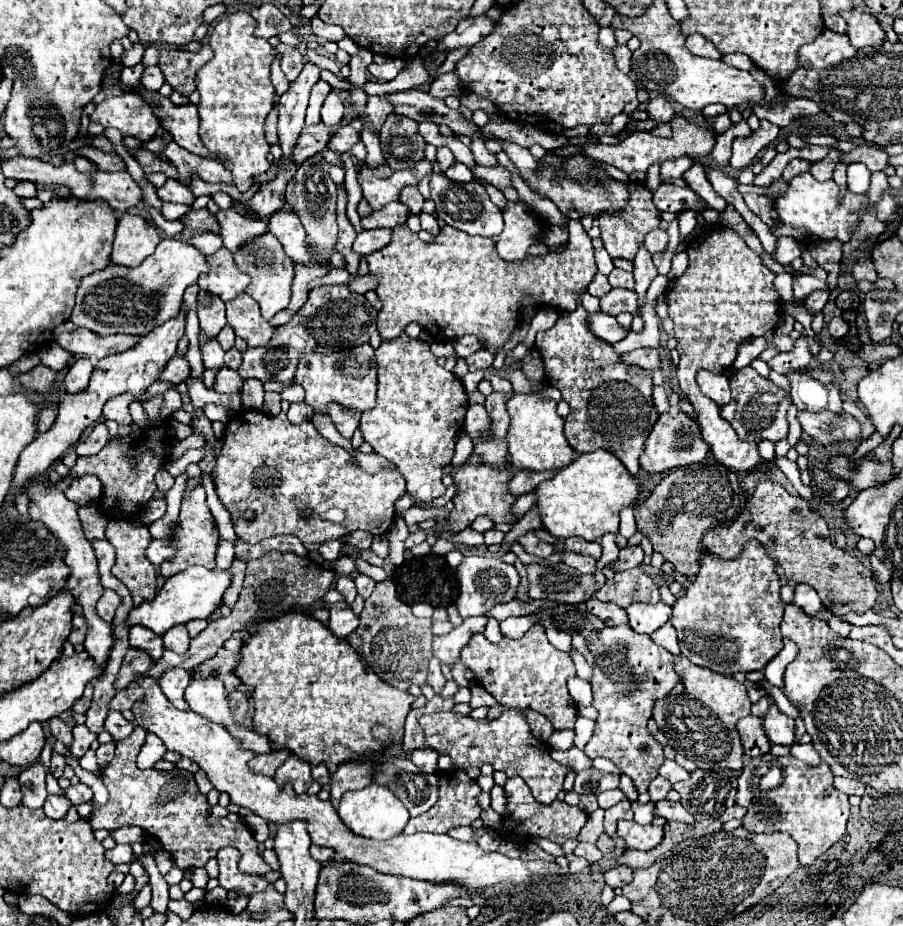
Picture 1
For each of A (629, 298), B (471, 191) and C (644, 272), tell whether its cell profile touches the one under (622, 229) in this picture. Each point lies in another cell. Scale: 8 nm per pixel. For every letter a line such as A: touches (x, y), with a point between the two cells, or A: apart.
A: apart
B: apart
C: touches (637, 252)

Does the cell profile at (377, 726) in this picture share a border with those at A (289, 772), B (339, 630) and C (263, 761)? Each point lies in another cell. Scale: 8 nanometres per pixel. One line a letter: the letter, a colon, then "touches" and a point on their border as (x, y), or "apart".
A: touches (302, 758)
B: touches (334, 634)
C: touches (283, 747)

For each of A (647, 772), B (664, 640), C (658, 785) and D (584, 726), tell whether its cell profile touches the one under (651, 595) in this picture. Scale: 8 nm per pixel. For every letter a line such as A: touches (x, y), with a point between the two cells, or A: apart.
A: touches (643, 602)
B: apart
C: apart
D: apart

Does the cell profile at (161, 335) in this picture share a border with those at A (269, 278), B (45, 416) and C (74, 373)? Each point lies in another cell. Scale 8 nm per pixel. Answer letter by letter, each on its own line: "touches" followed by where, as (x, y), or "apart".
A: apart
B: touches (51, 424)
C: touches (88, 383)

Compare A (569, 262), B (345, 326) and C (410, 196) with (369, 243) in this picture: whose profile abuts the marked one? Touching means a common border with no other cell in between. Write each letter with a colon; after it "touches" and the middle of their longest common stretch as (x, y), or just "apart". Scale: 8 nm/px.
A: touches (381, 248)
B: apart
C: apart

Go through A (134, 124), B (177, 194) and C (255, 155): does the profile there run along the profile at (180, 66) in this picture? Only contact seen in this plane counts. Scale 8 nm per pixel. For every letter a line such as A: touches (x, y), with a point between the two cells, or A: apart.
A: apart
B: apart
C: touches (204, 64)

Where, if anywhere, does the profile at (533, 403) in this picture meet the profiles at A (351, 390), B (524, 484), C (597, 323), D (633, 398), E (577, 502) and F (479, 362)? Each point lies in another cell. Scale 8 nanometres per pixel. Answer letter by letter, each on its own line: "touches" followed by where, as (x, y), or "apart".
A: apart
B: touches (535, 470)
C: apart
D: touches (566, 437)
E: touches (564, 466)
F: apart

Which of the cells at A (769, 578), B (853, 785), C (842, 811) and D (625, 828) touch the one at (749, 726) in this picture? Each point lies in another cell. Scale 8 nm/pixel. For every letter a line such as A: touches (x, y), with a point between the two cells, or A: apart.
A: apart
B: apart
C: touches (758, 756)
D: apart

